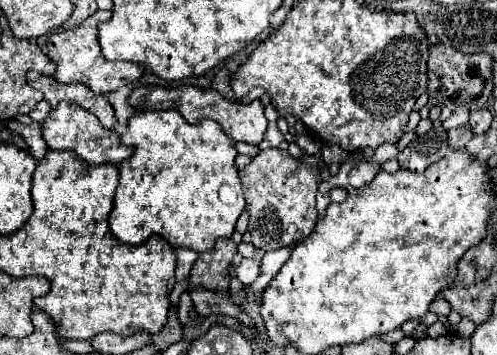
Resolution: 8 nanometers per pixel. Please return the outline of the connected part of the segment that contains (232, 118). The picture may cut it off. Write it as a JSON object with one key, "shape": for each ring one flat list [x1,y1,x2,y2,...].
{"shape":[[186,85,186,87,138,87,134,89,134,93,130,95,130,105,136,109,176,109,182,113,182,117,188,123,196,123,200,119,214,119,222,125,224,133,228,137,232,137,234,141,244,141,250,145,258,145,264,139,264,131,268,127,268,121,264,117,264,105,256,99,252,103,238,103,238,101,230,101,224,99,218,91,212,89,198,89,194,85]]}

